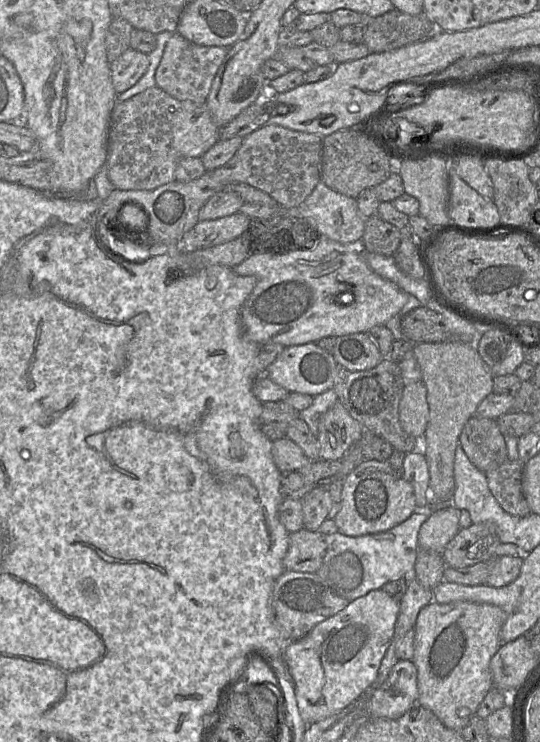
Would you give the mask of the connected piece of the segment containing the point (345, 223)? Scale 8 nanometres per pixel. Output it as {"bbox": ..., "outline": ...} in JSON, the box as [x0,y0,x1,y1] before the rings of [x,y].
{"bbox":[298,181,365,244],"outline":[[[320,181],[298,208],[298,215],[312,225],[320,235],[341,244],[360,244],[365,219],[360,215],[356,199],[333,191]]]}

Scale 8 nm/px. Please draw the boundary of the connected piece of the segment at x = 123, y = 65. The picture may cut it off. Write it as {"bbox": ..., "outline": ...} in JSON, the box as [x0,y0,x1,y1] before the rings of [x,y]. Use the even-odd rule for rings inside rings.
{"bbox":[110,48,148,94],"outline":[[[129,48],[110,64],[111,80],[117,94],[131,88],[146,72],[148,55]]]}

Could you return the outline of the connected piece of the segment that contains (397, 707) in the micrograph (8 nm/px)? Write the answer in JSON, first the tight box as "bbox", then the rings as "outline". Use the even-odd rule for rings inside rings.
{"bbox":[370,660,417,719],"outline":[[[398,660],[370,699],[371,719],[398,719],[417,704],[417,668],[412,660]]]}

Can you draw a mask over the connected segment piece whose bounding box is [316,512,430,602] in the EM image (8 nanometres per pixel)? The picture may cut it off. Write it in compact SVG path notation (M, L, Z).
M414 512L407 520L385 532L350 537L339 532L325 537L326 553L316 572L322 582L349 602L381 589L386 583L413 574L418 552L418 535L430 513Z

